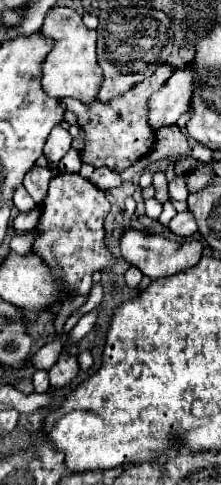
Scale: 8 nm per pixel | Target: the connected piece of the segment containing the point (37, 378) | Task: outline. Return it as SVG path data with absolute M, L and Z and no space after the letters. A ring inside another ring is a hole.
M38 369L38 371L34 373L34 377L32 377L32 383L34 383L34 389L36 389L38 393L46 393L46 391L48 391L48 387L50 387L50 381L48 381L48 371Z

